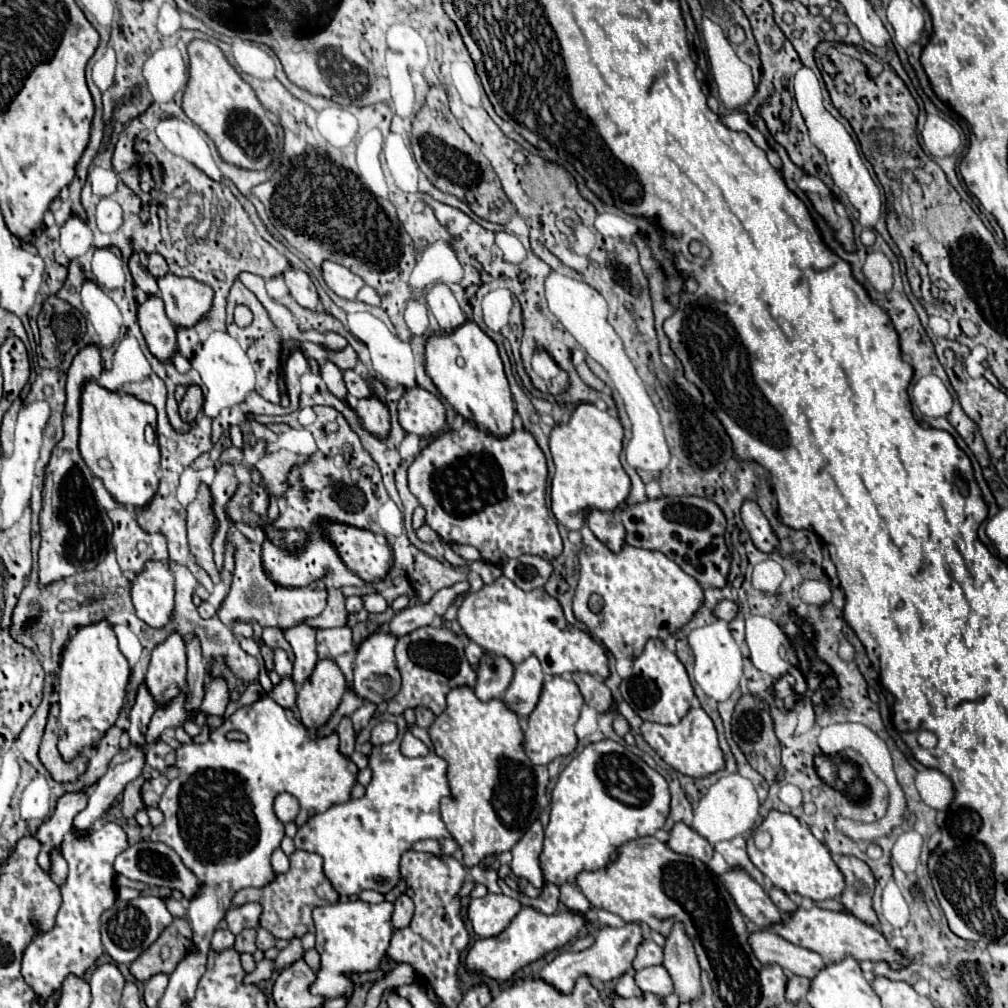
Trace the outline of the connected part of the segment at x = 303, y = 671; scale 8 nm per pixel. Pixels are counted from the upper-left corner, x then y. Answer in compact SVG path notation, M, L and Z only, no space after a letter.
M300 624L300 626L284 630L284 636L286 636L286 640L290 642L290 646L296 654L292 680L294 680L296 686L302 686L308 680L308 676L314 672L314 666L318 662L318 656L316 656L316 630L306 626L306 624Z

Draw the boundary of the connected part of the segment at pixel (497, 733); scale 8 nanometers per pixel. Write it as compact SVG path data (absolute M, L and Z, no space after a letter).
M454 688L446 710L428 730L436 754L448 762L450 796L442 800L442 820L464 852L464 866L472 868L486 856L500 856L536 822L540 798L546 794L546 766L532 766L524 752L518 716L500 698L480 702L472 688Z

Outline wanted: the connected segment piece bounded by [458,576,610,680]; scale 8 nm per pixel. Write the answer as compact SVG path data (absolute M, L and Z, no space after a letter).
M500 576L494 584L484 586L476 594L468 594L458 610L458 622L464 634L486 652L506 656L512 664L520 664L528 656L536 656L542 664L542 672L552 676L586 672L606 680L610 676L608 656L604 646L588 632L568 626L562 606L556 598L546 594L542 588L524 592L516 588L506 576Z

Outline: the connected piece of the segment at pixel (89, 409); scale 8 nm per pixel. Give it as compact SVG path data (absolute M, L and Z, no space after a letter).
M88 382L82 392L82 420L80 420L80 454L94 476L98 476L104 488L112 494L116 502L132 508L146 508L158 488L158 468L160 468L160 450L158 444L148 444L144 430L146 426L156 428L156 408L152 404L144 404L134 396L124 396L118 392L108 392L100 388L96 382Z

